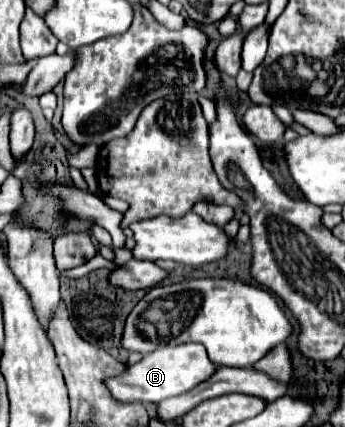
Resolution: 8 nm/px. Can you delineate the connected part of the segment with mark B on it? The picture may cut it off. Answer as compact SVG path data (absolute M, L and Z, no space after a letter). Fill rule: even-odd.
M184 343L176 347L164 347L160 351L154 351L152 355L146 355L142 361L128 367L124 373L112 379L104 379L104 385L118 403L158 403L162 399L190 391L198 383L206 381L214 371L216 365L210 363L204 345Z

